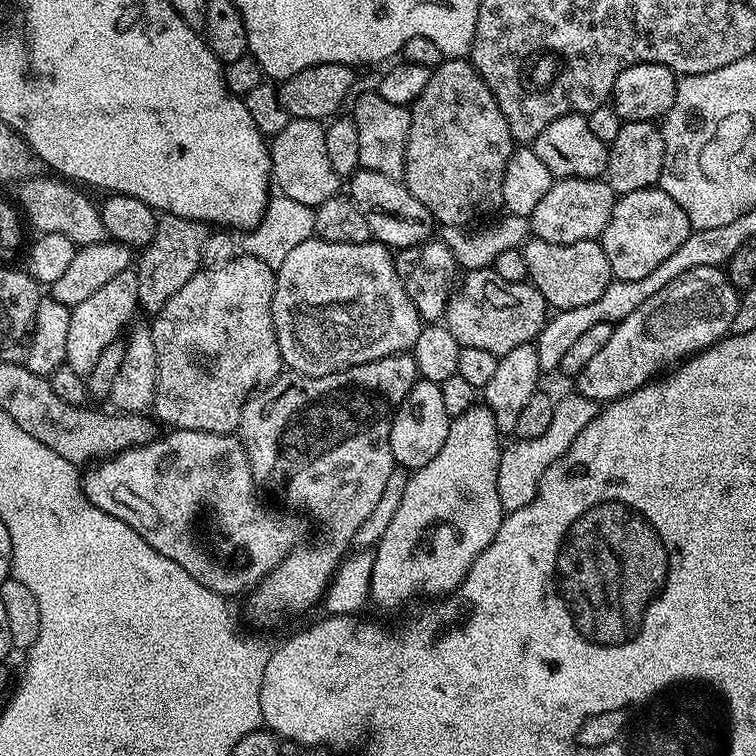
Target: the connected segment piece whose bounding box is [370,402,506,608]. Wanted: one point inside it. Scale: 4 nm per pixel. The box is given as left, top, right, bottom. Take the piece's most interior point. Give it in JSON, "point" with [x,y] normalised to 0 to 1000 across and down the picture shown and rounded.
{"point":[594,677]}

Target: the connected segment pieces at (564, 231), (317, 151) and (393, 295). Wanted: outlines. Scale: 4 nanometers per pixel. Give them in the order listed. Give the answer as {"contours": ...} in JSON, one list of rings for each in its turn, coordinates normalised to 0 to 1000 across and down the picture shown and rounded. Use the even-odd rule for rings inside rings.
{"contours":[[[[794,235],[735,238],[722,254],[722,262],[706,272],[701,287],[702,311],[724,323],[758,323],[798,313],[816,263],[816,255]]],[[[410,156],[382,157],[378,172],[358,181],[357,205],[360,209],[358,237],[369,253],[381,263],[397,267],[414,276],[423,274],[437,261],[451,253],[452,234],[444,229],[439,218],[437,180],[430,165]]],[[[411,315],[392,325],[364,356],[365,382],[360,419],[370,459],[370,474],[388,493],[430,497],[470,481],[538,467],[553,447],[558,425],[524,356],[520,329],[496,316],[483,323],[459,323]]]]}

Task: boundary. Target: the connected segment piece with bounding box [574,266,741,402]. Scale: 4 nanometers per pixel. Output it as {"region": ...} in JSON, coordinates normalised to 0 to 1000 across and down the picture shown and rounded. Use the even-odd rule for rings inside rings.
{"region":[[[929,352],[902,362],[902,368],[870,384],[865,394],[854,394],[833,421],[811,433],[807,452],[780,474],[771,493],[761,499],[761,517],[790,532],[808,532],[851,513],[877,481],[939,460],[964,443],[979,393],[980,388],[956,353]]]}

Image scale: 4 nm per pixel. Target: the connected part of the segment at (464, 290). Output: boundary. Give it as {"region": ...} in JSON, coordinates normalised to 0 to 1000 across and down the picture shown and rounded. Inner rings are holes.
{"region":[[[653,357],[620,358],[614,366],[614,377],[597,388],[593,405],[587,410],[586,427],[601,442],[610,460],[627,458],[631,463],[648,463],[656,472],[671,470],[681,459],[704,455],[714,438],[720,435],[728,418],[728,403],[720,398],[714,385],[702,374],[669,373],[669,368],[659,368]]]}

